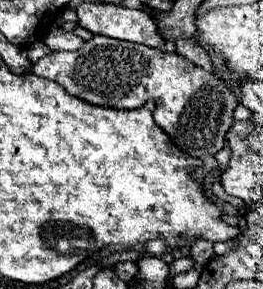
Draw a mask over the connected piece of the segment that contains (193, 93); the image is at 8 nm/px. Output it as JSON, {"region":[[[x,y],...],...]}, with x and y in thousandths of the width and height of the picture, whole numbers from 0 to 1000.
{"region":[[[361,121],[300,176],[194,176],[125,218],[141,266],[224,287],[262,329],[430,377],[521,377],[559,349],[589,349],[589,426],[650,474],[650,488],[734,543],[817,536],[856,502],[856,467],[886,433],[901,336],[810,253],[749,232],[681,183],[612,183],[559,156],[506,156]]]}

